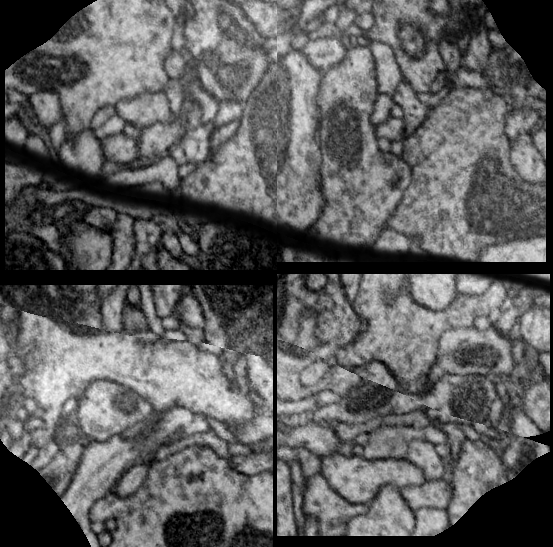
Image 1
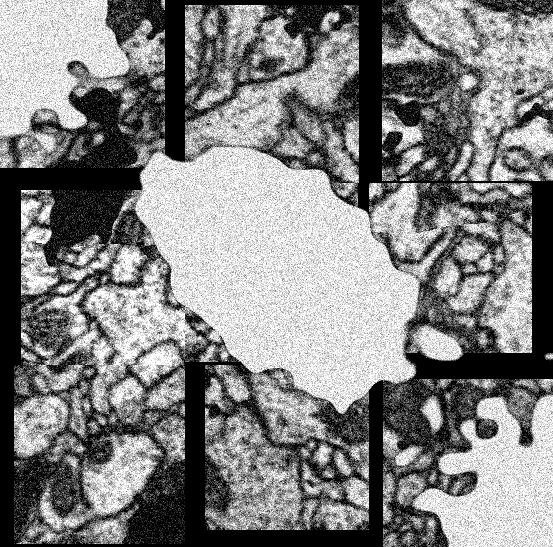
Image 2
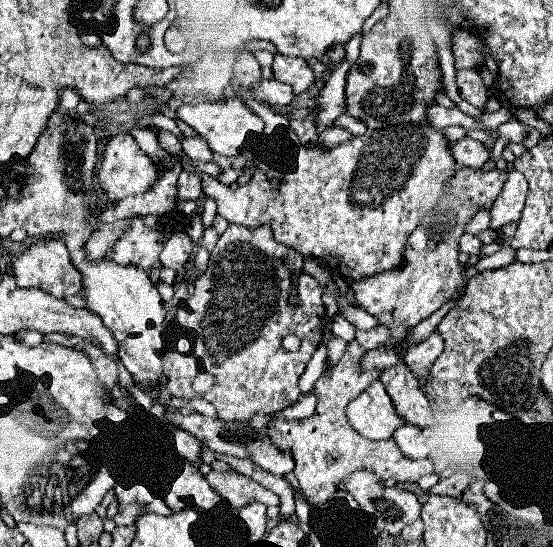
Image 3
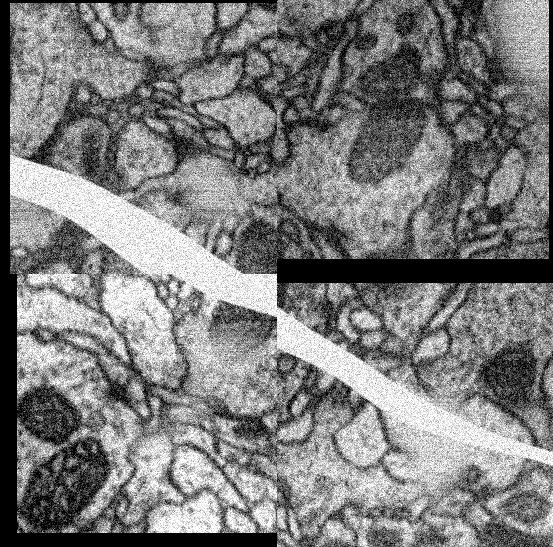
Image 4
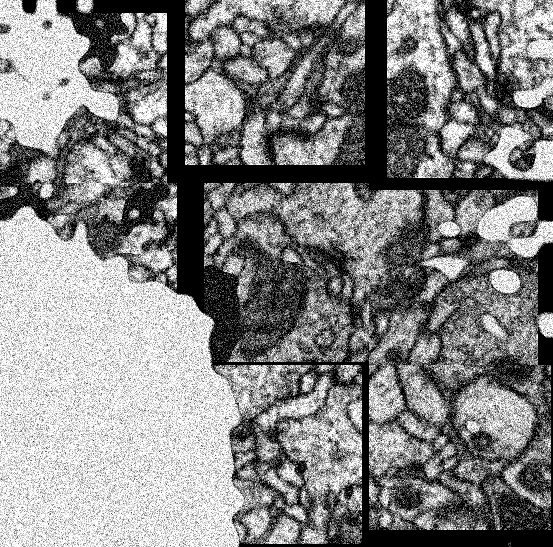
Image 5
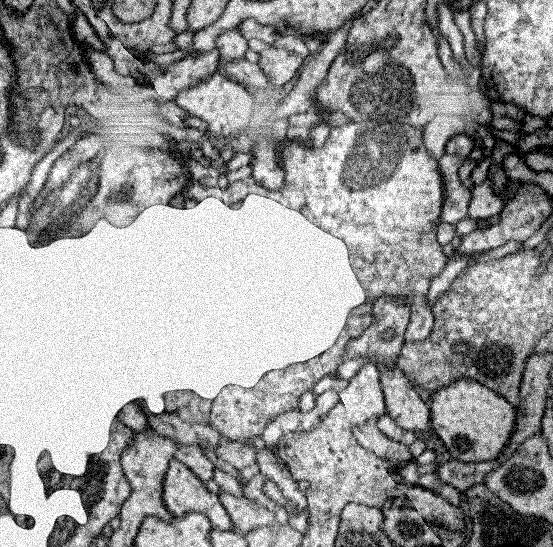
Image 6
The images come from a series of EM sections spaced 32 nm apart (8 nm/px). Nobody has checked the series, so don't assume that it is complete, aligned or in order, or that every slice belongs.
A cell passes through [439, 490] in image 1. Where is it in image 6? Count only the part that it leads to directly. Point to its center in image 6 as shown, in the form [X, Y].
[232, 544]

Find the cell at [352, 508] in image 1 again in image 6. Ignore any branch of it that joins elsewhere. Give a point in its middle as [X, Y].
[145, 465]

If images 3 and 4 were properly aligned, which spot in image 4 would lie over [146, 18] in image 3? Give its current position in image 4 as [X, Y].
[157, 18]

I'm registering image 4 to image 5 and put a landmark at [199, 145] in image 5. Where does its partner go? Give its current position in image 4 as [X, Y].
[234, 150]

